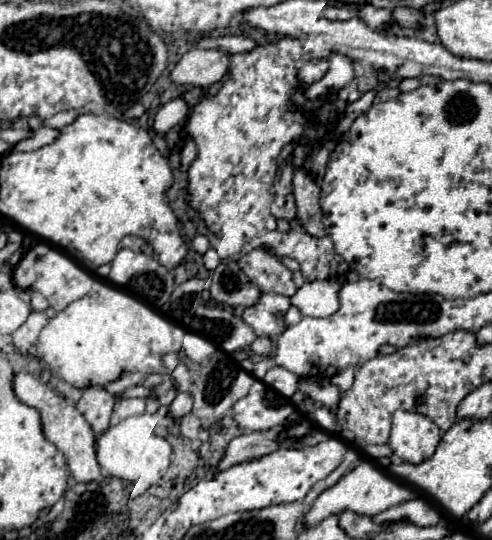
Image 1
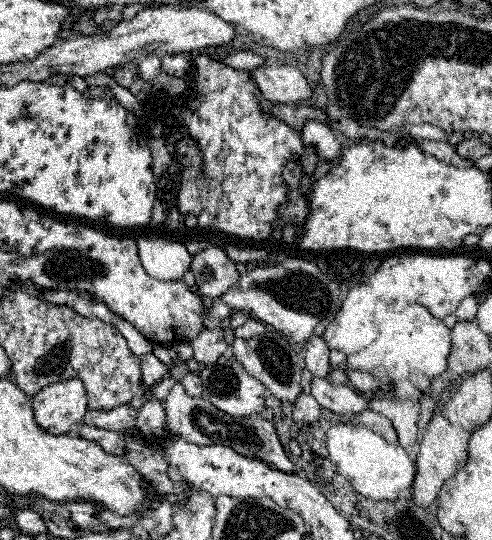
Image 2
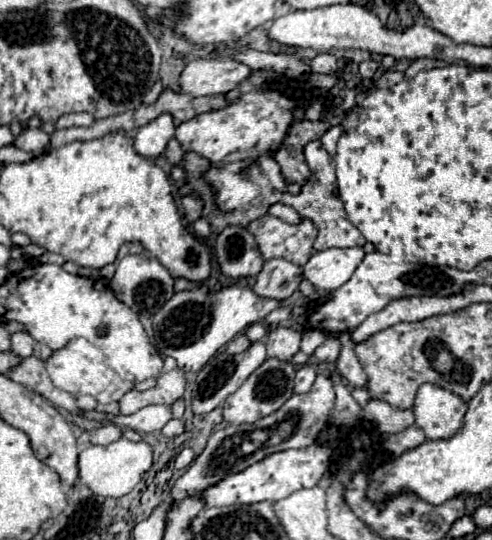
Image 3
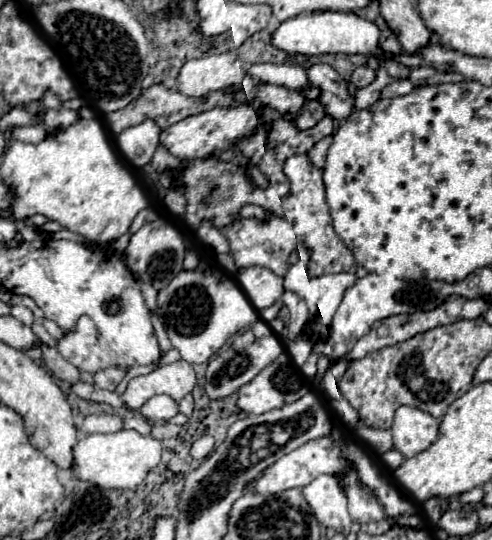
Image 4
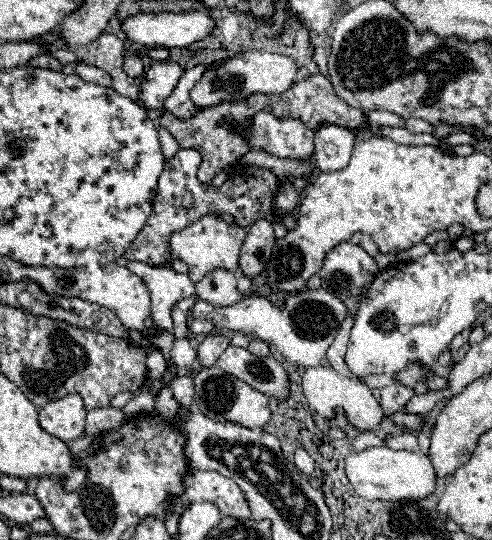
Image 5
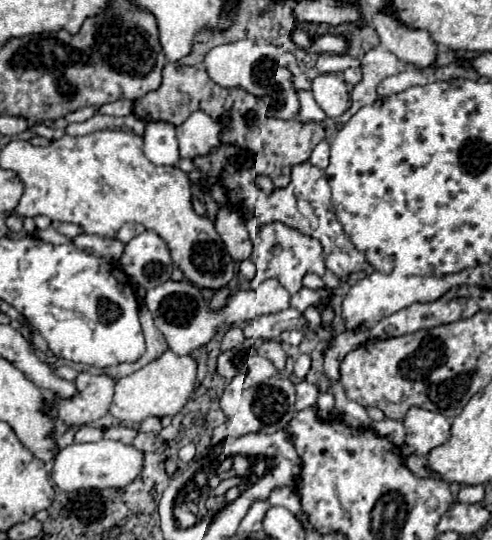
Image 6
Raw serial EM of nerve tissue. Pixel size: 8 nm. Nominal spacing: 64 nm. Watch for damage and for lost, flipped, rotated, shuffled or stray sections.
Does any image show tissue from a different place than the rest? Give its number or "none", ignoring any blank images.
none

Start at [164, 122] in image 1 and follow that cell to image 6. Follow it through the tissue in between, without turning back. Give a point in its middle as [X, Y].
[159, 144]

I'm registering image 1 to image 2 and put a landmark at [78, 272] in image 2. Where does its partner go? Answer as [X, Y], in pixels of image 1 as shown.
[406, 314]

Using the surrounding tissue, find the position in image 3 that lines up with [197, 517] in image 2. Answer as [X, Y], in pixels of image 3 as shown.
[305, 518]

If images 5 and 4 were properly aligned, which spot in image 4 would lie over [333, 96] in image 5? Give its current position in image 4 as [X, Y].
[140, 101]

